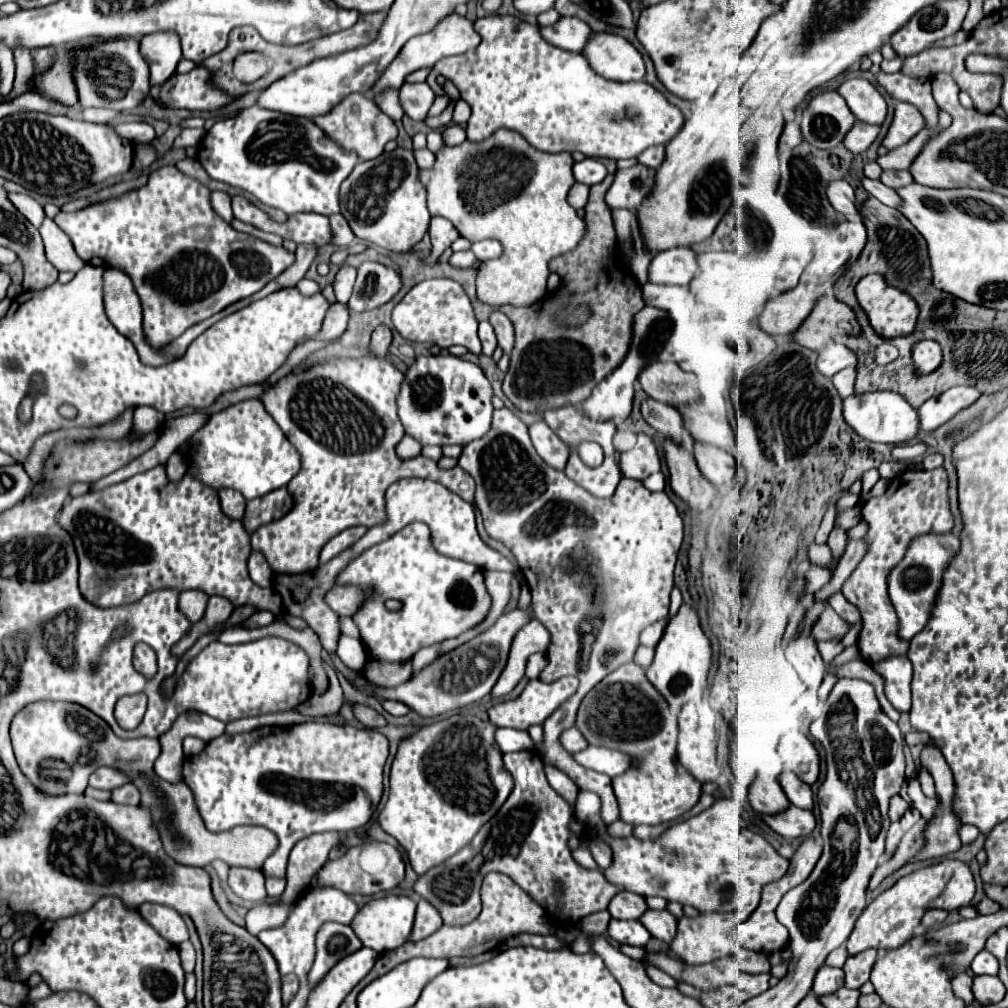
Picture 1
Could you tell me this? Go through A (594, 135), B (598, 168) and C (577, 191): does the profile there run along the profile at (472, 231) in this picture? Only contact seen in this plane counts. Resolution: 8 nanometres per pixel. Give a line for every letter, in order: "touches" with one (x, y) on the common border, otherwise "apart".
A: touches (521, 136)
B: touches (572, 172)
C: touches (567, 199)

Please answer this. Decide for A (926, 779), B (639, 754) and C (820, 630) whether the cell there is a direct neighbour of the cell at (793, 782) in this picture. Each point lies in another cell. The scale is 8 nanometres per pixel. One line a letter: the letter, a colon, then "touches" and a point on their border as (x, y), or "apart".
A: apart
B: apart
C: apart

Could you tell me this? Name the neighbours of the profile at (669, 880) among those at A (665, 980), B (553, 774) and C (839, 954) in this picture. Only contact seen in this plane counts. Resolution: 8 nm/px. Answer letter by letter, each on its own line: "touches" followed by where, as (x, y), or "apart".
A: apart
B: touches (576, 800)
C: apart

